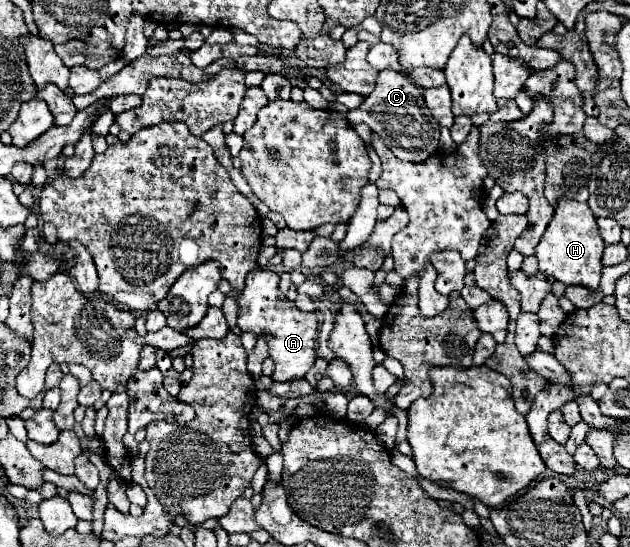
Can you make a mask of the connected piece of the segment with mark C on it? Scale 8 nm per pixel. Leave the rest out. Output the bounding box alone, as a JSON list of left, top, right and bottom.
[348,68,440,162]

